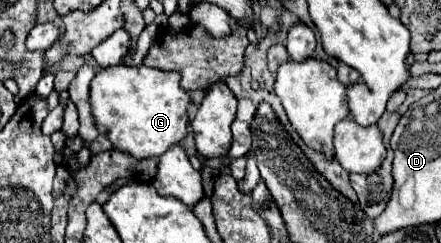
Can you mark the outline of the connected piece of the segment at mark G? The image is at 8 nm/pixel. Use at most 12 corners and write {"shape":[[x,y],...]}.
{"shape":[[100,69],[90,103],[116,151],[160,157],[188,135],[178,71]]}

